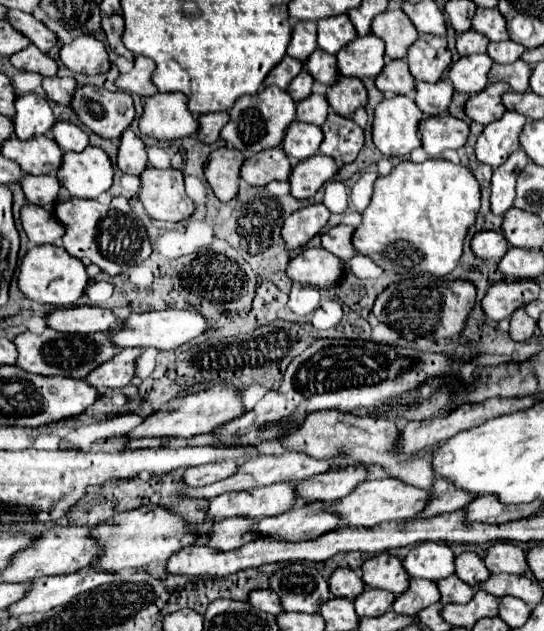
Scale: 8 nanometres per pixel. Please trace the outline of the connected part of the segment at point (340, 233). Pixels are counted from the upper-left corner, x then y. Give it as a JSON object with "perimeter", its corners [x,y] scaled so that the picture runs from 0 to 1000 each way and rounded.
{"perimeter":[[[634,355],[605,361],[601,368],[590,371],[590,393],[616,403],[623,412],[642,412],[649,403],[656,403],[653,393],[645,390],[649,365],[653,365],[649,358],[634,358]]]}

